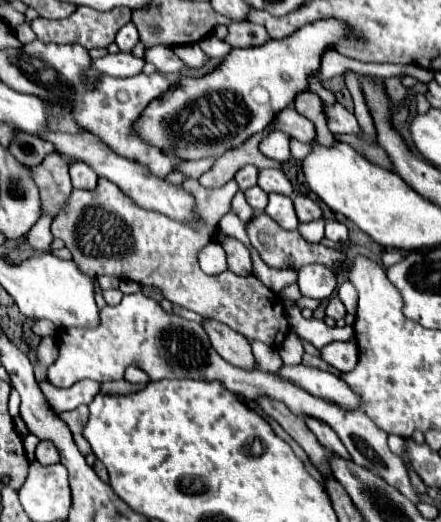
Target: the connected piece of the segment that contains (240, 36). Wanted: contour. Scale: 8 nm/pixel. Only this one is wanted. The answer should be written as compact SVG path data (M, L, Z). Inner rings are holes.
M232 22L228 26L228 36L224 40L232 48L250 48L250 46L260 46L260 44L268 42L270 36L258 24L252 24L252 22Z

